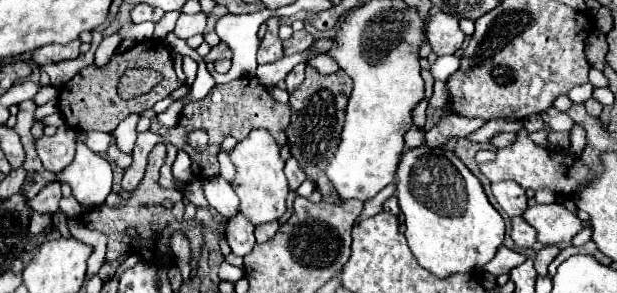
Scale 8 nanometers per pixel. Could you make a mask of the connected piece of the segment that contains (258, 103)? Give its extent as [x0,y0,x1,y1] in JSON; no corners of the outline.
[151,76,291,180]

